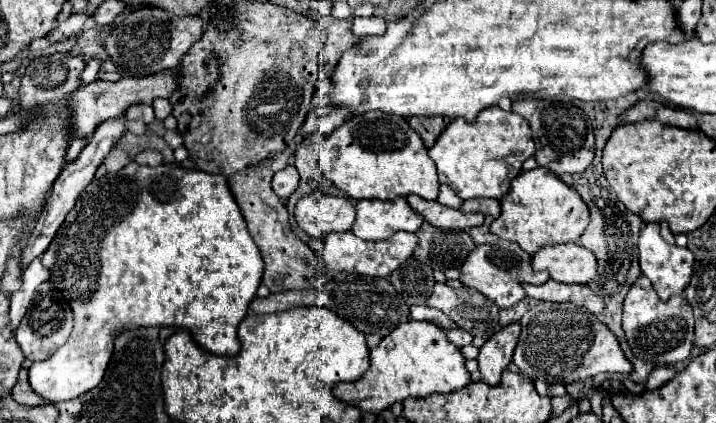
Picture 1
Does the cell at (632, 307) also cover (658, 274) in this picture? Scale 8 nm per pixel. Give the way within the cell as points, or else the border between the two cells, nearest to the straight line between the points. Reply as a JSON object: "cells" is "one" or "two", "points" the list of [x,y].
{"cells":"two","points":[[642,275],[651,281],[661,300],[667,301],[671,296],[682,295]]}

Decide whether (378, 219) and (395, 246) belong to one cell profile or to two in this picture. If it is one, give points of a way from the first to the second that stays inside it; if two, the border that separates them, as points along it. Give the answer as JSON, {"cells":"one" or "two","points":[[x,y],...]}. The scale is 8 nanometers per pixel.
{"cells":"two","points":[[351,231],[355,236],[366,241],[388,240],[393,234],[402,231],[416,233]]}

